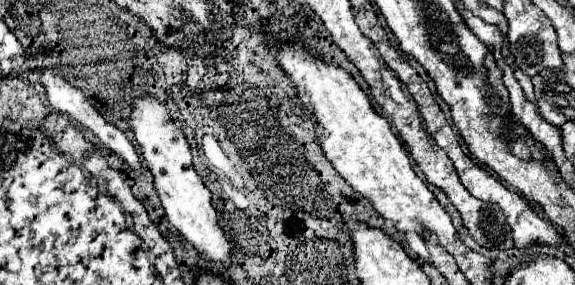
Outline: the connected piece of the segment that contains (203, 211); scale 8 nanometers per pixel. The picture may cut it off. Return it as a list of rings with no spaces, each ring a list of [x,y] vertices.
[[[142,94],[134,100],[130,112],[130,128],[142,150],[142,158],[154,176],[154,188],[162,200],[168,222],[206,258],[212,262],[228,262],[232,244],[226,240],[216,220],[216,210],[210,204],[210,190],[192,168],[192,152],[184,132],[176,126],[166,106],[152,94]]]

